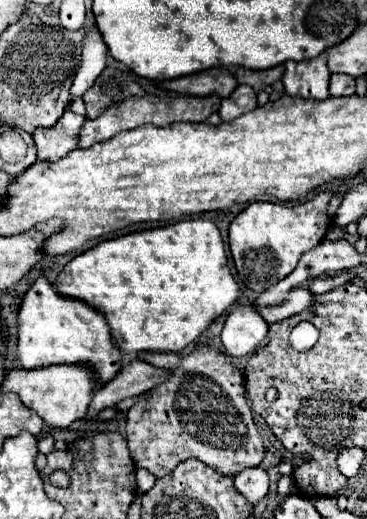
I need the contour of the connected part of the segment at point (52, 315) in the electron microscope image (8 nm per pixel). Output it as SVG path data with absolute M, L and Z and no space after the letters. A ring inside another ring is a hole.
M38 278L26 292L18 312L18 362L26 370L56 364L88 366L94 370L100 388L120 372L120 350L114 348L110 328L94 308L56 294L46 278Z

